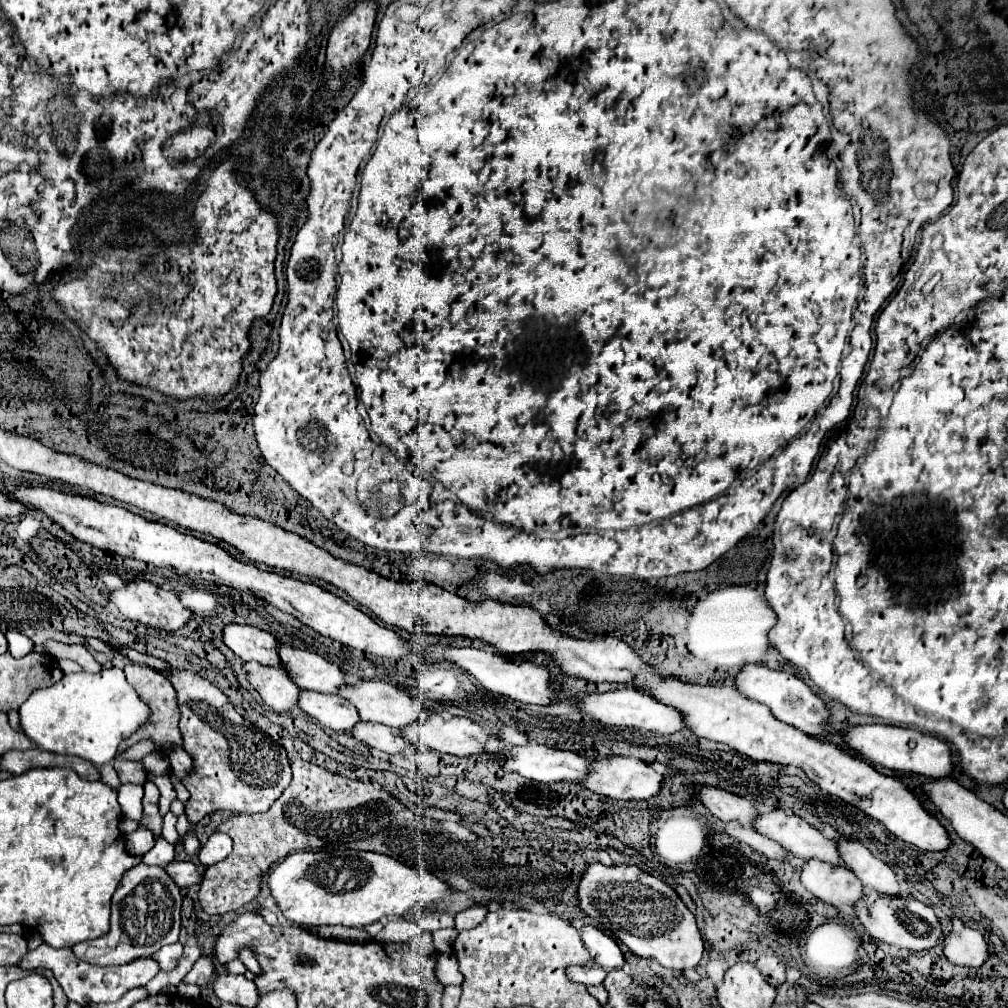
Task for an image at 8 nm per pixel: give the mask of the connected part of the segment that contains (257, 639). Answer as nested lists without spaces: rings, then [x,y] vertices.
[[[230,624],[224,630],[224,642],[244,662],[258,662],[262,666],[282,664],[278,654],[278,648],[282,646],[280,640],[260,628]]]

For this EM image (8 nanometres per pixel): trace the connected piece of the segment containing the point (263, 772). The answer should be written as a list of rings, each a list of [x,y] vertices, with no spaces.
[[[172,670],[170,680],[176,688],[182,712],[180,732],[184,736],[184,750],[196,766],[196,772],[184,778],[184,786],[190,792],[190,802],[186,804],[188,820],[196,824],[216,810],[230,810],[232,814],[266,812],[292,782],[286,750],[242,718],[228,696],[210,680],[188,670]]]

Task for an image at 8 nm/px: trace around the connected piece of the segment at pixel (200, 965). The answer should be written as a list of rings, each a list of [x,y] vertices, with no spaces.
[[[202,956],[202,958],[194,964],[194,968],[186,974],[184,982],[204,986],[204,984],[208,984],[208,982],[212,980],[212,976],[214,976],[214,962],[212,962],[212,958]]]

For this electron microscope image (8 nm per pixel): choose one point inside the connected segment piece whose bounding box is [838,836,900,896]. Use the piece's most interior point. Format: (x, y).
(873, 873)

